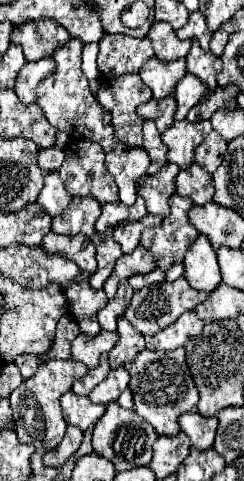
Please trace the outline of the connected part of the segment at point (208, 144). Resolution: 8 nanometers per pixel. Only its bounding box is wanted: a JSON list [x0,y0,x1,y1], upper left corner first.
[195,130,227,174]

